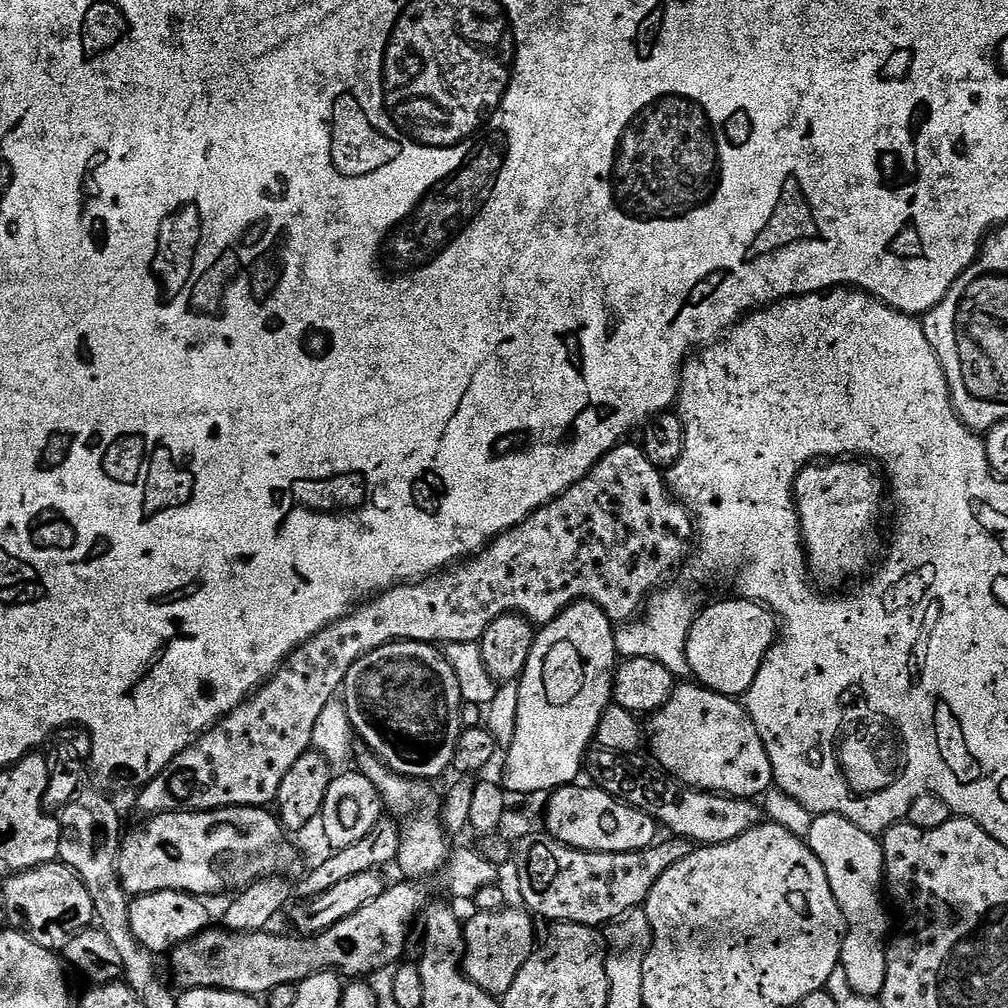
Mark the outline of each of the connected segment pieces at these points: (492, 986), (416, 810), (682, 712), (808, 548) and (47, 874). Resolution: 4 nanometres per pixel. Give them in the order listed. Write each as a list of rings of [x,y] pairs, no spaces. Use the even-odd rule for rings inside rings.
[[[505,906],[498,912],[476,912],[464,924],[464,959],[462,971],[484,992],[503,997],[510,986],[514,986],[514,978],[518,978],[518,970],[526,966],[532,953],[538,947],[536,928],[533,917],[519,907]]]
[[[364,750],[361,753],[359,772],[374,784],[380,792],[383,807],[395,817],[400,826],[400,849],[395,863],[400,864],[401,870],[408,875],[405,877],[412,882],[423,881],[423,876],[432,876],[435,872],[443,873],[450,859],[450,837],[440,818],[441,793],[436,793],[429,781],[398,774],[371,752]]]
[[[680,682],[673,691],[672,699],[666,702],[666,706],[651,713],[649,720],[652,721],[646,724],[647,747],[652,747],[657,762],[661,764],[657,765],[681,784],[697,788],[700,792],[737,796],[743,800],[760,798],[768,787],[773,787],[766,746],[762,746],[762,738],[758,738],[758,730],[739,699],[712,692],[702,684]]]
[[[840,458],[837,459],[835,462],[817,462],[807,468],[803,468],[798,474],[794,495],[796,498],[796,509],[798,510],[798,518],[800,519],[800,533],[802,534],[802,538],[804,539],[804,554],[808,558],[808,575],[813,581],[815,581],[817,585],[819,585],[821,589],[840,590],[843,589],[840,587],[842,587],[843,584],[847,582],[847,580],[857,579],[856,581],[859,581],[861,577],[863,577],[865,573],[867,573],[869,569],[871,569],[873,565],[875,565],[877,561],[881,559],[882,544],[880,548],[879,524],[880,511],[882,511],[884,508],[884,496],[886,500],[886,480],[885,477],[881,475],[881,473],[877,471],[877,469],[873,467],[871,463],[861,462],[859,459],[856,458]]]
[[[61,862],[43,864],[9,876],[4,884],[4,912],[13,929],[25,932],[38,946],[60,954],[70,941],[93,927],[96,919],[90,891],[78,873]]]

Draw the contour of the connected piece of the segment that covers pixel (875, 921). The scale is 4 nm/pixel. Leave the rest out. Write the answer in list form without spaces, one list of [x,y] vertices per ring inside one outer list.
[[[822,814],[821,816],[812,816],[810,822],[812,825],[808,828],[806,839],[810,850],[814,850],[814,854],[818,858],[818,862],[822,862],[822,870],[826,870],[826,878],[830,878],[830,890],[834,890],[834,898],[838,902],[838,906],[844,915],[846,931],[844,933],[844,941],[840,947],[840,969],[846,974],[846,982],[850,982],[850,986],[858,994],[870,996],[873,998],[879,997],[881,990],[886,986],[886,954],[888,953],[889,941],[886,937],[888,932],[888,912],[884,909],[884,900],[886,904],[886,877],[884,874],[884,850],[881,841],[875,836],[866,834],[866,830],[858,830],[858,826],[854,826],[854,822],[850,822],[846,818],[842,818],[838,814]]]

